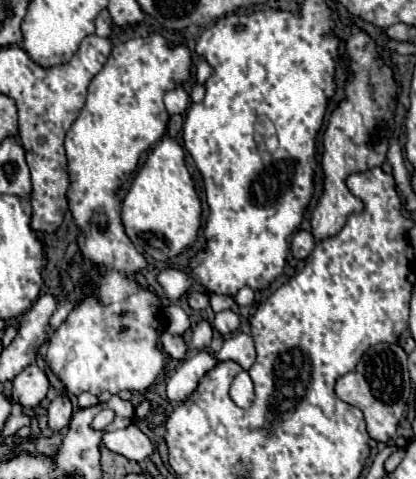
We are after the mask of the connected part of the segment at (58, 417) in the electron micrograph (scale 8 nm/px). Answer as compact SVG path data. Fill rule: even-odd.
M63 395L63 397L53 399L53 401L51 401L51 407L47 409L49 427L51 427L53 431L61 431L63 427L67 427L69 421L71 421L71 411L73 411L73 407L71 407L69 397Z

